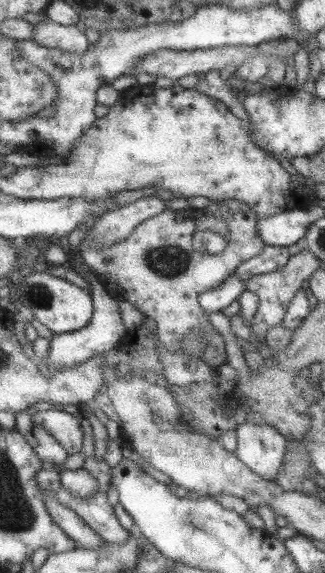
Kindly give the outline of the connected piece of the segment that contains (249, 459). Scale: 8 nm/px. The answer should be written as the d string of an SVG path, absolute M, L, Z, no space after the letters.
M241 423L235 430L237 458L262 479L274 481L286 457L286 437L267 423Z

